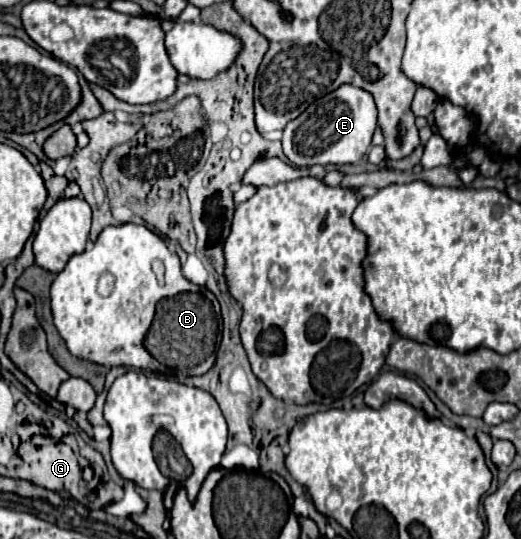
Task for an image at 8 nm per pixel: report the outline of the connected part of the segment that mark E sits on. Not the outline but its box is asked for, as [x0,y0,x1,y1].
[282,85,376,167]

